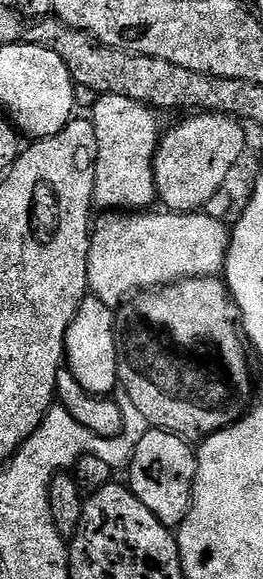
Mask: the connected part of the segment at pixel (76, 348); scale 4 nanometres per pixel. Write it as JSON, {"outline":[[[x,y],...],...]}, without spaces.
{"outline":[[[87,294],[69,324],[68,335],[65,336],[64,359],[74,379],[91,395],[109,396],[119,384],[117,334],[115,310],[94,294]]]}

